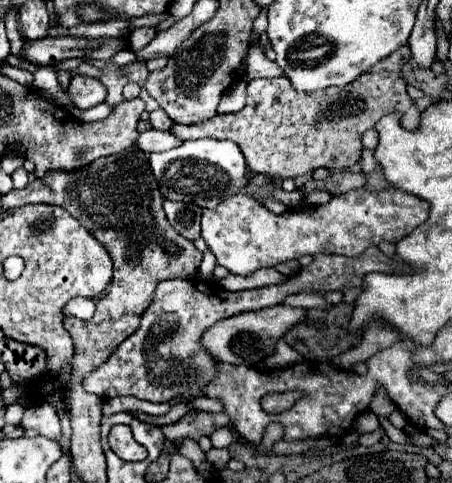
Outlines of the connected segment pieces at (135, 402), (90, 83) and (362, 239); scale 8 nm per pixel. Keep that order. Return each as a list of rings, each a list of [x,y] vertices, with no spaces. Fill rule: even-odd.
[[[127,396],[106,399],[103,403],[102,414],[111,416],[118,412],[144,411],[144,413],[152,413],[152,415],[164,415],[168,409],[170,409],[169,402],[154,404]]]
[[[78,75],[68,85],[68,93],[70,93],[70,97],[72,97],[72,101],[76,103],[78,109],[90,109],[94,105],[104,103],[108,91],[98,79]]]
[[[352,189],[342,195],[334,195],[328,203],[308,207],[308,209],[290,209],[282,215],[274,215],[268,209],[264,209],[256,199],[248,197],[246,193],[234,195],[232,199],[226,199],[216,209],[202,209],[202,239],[208,243],[210,251],[216,255],[218,265],[226,267],[234,275],[250,275],[260,267],[274,267],[282,261],[298,259],[302,255],[346,255],[346,257],[358,257],[362,251],[366,251],[372,245],[378,245],[382,241],[398,243],[406,235],[410,235],[418,225],[422,225],[430,215],[430,205],[410,195],[402,189],[384,189],[384,191],[370,191],[370,189]]]

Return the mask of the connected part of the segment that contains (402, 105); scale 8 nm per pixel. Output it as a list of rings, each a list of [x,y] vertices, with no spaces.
[[[368,71],[362,73],[358,79],[348,83],[346,87],[326,87],[322,91],[314,93],[298,93],[292,89],[286,77],[276,77],[276,79],[254,79],[248,83],[246,89],[246,107],[238,113],[228,113],[228,115],[216,115],[204,123],[196,123],[194,127],[178,127],[178,123],[172,125],[172,133],[184,141],[188,139],[230,139],[234,141],[246,161],[248,167],[254,173],[268,175],[272,187],[278,187],[284,179],[288,177],[298,177],[306,175],[308,171],[314,171],[318,167],[326,167],[330,171],[344,171],[350,169],[354,163],[358,163],[360,153],[362,153],[362,135],[372,129],[382,117],[388,113],[398,111],[402,115],[402,127],[406,131],[416,131],[420,127],[420,111],[416,109],[414,101],[406,93],[406,83],[392,71]]]

